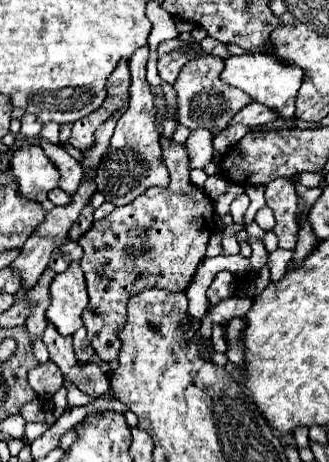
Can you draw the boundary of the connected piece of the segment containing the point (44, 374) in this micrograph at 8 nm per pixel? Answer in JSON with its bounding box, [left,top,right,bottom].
[28,360,64,398]

